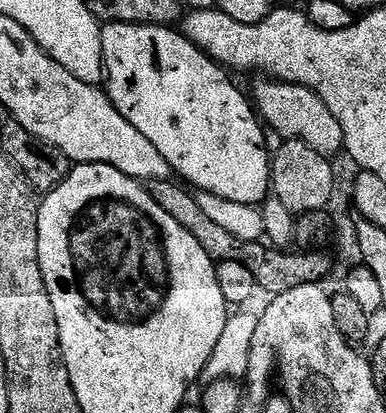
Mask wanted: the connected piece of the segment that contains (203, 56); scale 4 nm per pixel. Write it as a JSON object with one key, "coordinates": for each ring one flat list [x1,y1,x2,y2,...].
{"coordinates":[[118,21,102,24,101,46,103,47,101,58,105,64,103,85,109,94,111,103,119,111,119,115,123,115,123,119,127,119,127,123,131,123,131,127,135,127,139,131,139,135,145,136,159,151,159,155,163,155,163,159,167,159,167,163,173,168,174,174,186,186,203,193,219,195,219,199,231,199,231,203,247,203,248,205,256,206,260,206,261,202,270,196,271,154,264,147,264,128,262,122,259,120,250,98,246,94,245,97,241,94,240,87,228,77,230,74,222,66,218,65,208,53,203,52,198,45,192,45,185,38,184,32,178,31,176,28,163,25,128,25]]}

